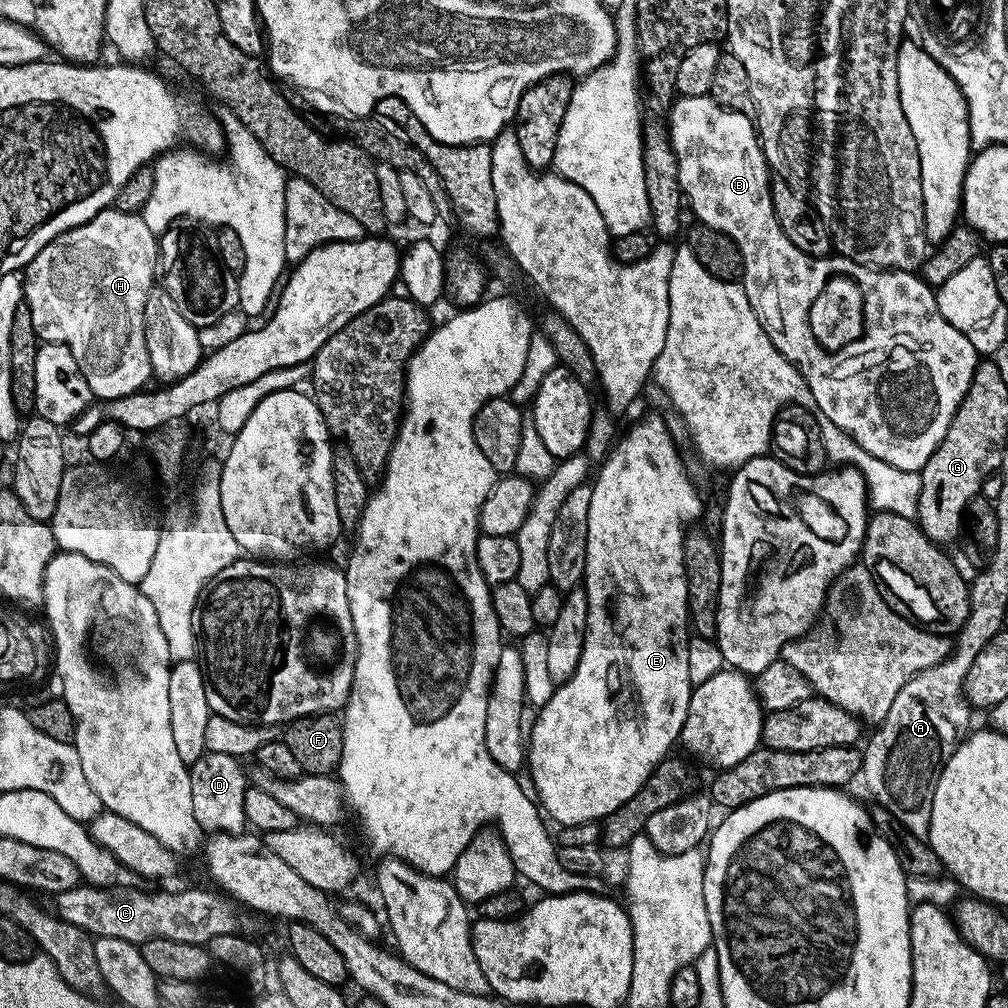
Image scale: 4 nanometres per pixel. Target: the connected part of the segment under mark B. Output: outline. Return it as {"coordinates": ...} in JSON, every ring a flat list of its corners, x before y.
{"coordinates":[[711,95,707,96,680,96,673,103,666,116,668,126,668,137,672,139,672,149,678,160,678,182,683,199,692,207,695,219,699,223,724,232,737,244,744,259,744,274,742,287,758,322,762,322,762,330,774,342,774,346,783,354,792,365,802,374,810,394,814,394,816,403,815,411,833,420,834,425,840,427,846,434,857,440,858,446,869,456,881,459,890,466,899,470,919,472,926,466,930,454,942,442,966,390,970,390,970,382,974,378,974,370,978,363,978,354,964,335,938,310,936,293,933,285,928,284,916,272,893,272,891,270,877,270,867,268,864,264,855,264,852,260,846,260,839,254,831,254,826,257,810,257,798,250,790,239,786,238,782,226,778,224,775,217,774,206,771,202,771,190,769,188,770,169,768,160,764,157,764,150,760,147,760,137,754,127,752,116,741,112,731,112,729,108,721,108]]}

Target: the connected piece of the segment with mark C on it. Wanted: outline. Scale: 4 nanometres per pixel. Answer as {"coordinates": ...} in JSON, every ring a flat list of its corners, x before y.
{"coordinates":[[77,886,55,893,54,911,66,922,95,938,122,938,142,945,150,938,174,938,174,942,208,945,222,934,236,932,236,912,215,891,188,888,185,892,143,892,143,887]]}

